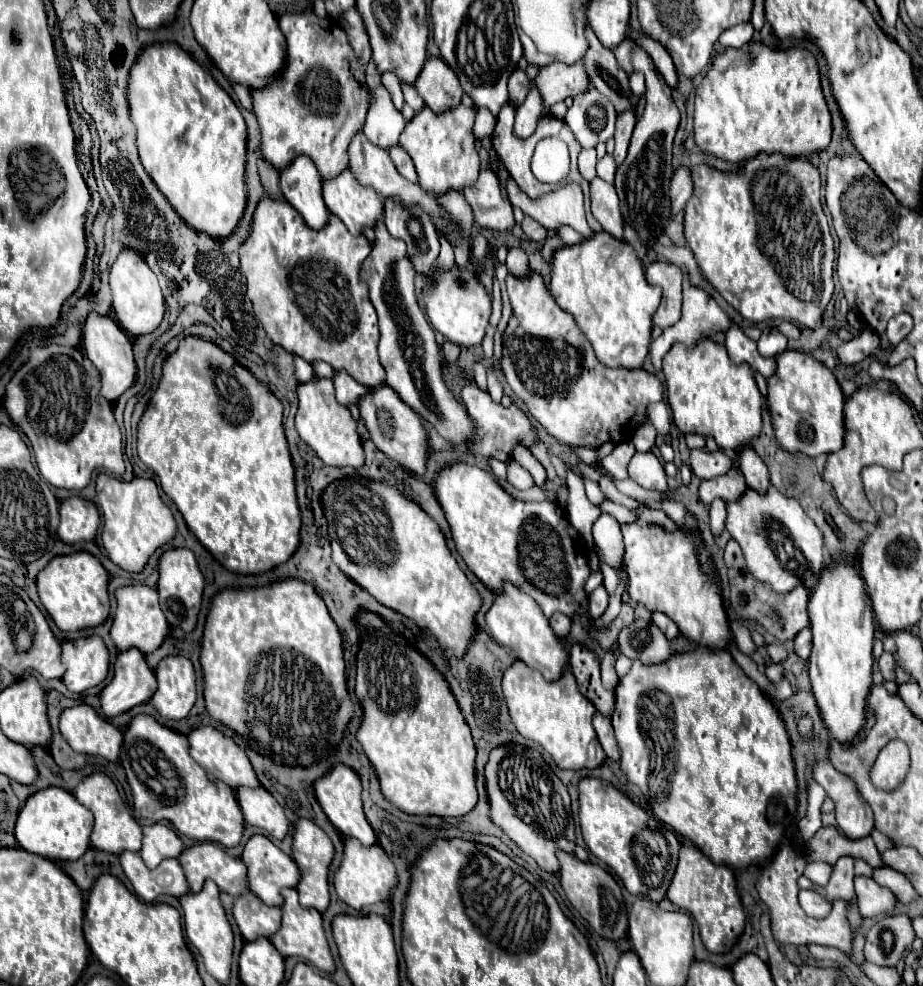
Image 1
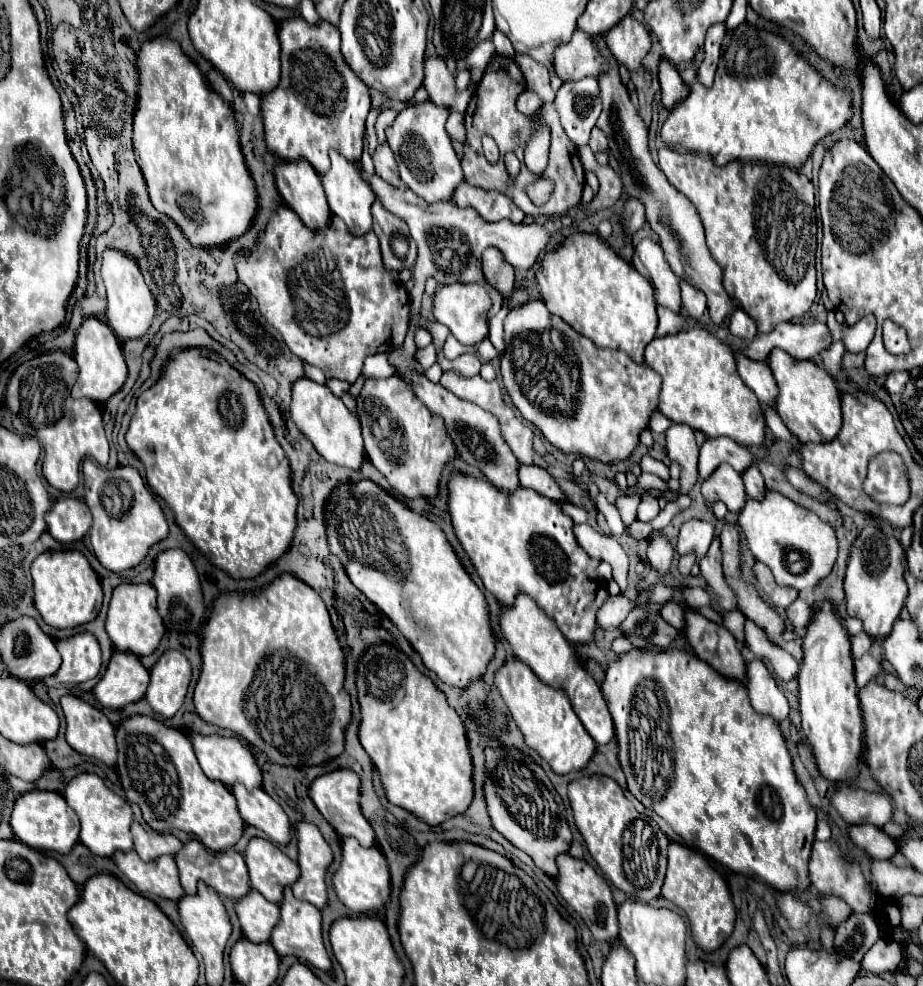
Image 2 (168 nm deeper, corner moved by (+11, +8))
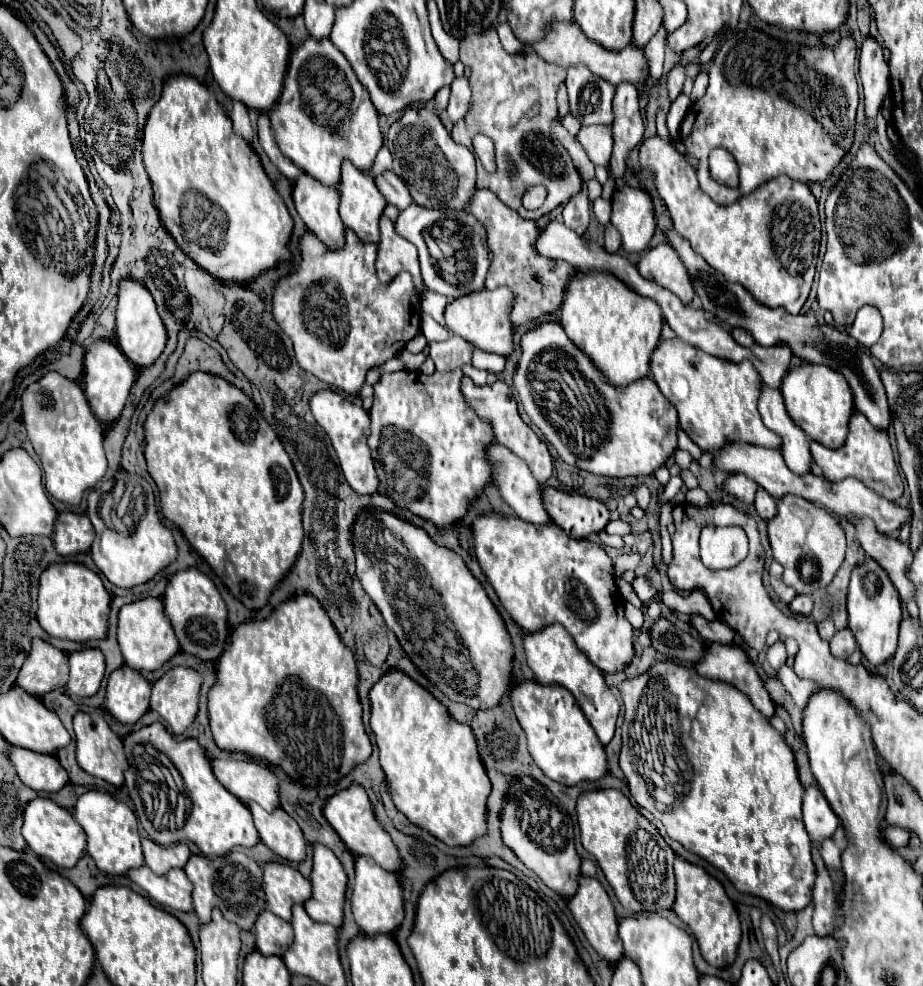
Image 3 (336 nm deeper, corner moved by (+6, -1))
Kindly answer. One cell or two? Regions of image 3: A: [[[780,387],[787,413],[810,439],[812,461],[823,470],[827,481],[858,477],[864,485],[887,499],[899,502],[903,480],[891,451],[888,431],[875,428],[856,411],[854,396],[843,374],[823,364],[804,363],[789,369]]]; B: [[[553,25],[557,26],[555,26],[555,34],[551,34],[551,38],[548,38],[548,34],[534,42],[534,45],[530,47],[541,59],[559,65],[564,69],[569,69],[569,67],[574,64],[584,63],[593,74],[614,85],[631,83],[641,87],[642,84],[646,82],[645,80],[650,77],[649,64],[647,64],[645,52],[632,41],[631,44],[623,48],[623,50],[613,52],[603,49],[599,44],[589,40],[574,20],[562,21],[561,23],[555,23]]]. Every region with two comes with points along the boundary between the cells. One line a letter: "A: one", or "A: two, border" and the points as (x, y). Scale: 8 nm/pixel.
A: two, border (855, 410), (849, 418), (846, 437), (838, 447), (831, 448), (810, 441)
B: one

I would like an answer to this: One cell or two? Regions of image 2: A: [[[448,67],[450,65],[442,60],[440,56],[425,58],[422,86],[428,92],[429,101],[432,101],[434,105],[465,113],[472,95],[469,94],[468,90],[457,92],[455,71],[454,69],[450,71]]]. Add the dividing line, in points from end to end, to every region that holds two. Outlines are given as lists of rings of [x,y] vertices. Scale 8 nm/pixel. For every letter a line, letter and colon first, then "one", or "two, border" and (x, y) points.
A: one

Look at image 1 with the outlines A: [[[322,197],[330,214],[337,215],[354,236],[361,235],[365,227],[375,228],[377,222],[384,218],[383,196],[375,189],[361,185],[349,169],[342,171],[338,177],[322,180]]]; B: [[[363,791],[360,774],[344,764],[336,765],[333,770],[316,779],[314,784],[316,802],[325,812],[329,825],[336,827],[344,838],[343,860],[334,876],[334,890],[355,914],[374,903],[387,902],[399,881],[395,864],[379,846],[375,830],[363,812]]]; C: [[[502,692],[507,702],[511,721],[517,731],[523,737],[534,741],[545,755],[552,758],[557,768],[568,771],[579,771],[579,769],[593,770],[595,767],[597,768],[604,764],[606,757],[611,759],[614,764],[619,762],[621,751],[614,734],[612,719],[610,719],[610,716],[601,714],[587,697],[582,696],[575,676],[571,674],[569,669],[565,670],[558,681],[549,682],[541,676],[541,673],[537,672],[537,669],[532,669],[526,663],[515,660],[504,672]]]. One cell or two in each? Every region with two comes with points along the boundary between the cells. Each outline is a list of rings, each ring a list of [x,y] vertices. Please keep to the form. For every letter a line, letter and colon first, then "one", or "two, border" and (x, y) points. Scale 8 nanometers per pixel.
A: one
B: two, border (344, 838), (353, 836), (364, 846), (377, 844)
C: two, border (596, 710), (591, 724), (598, 743), (606, 756)

